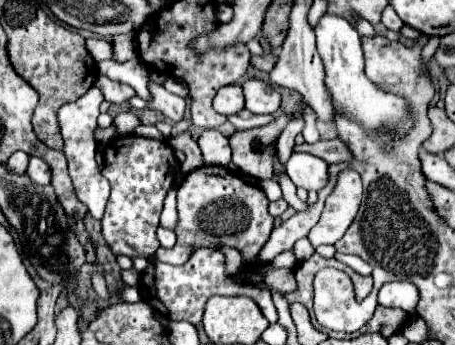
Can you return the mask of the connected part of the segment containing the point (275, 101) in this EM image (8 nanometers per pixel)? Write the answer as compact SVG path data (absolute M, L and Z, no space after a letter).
M246 80L242 84L246 96L246 108L254 114L274 114L280 108L280 94L262 80Z

